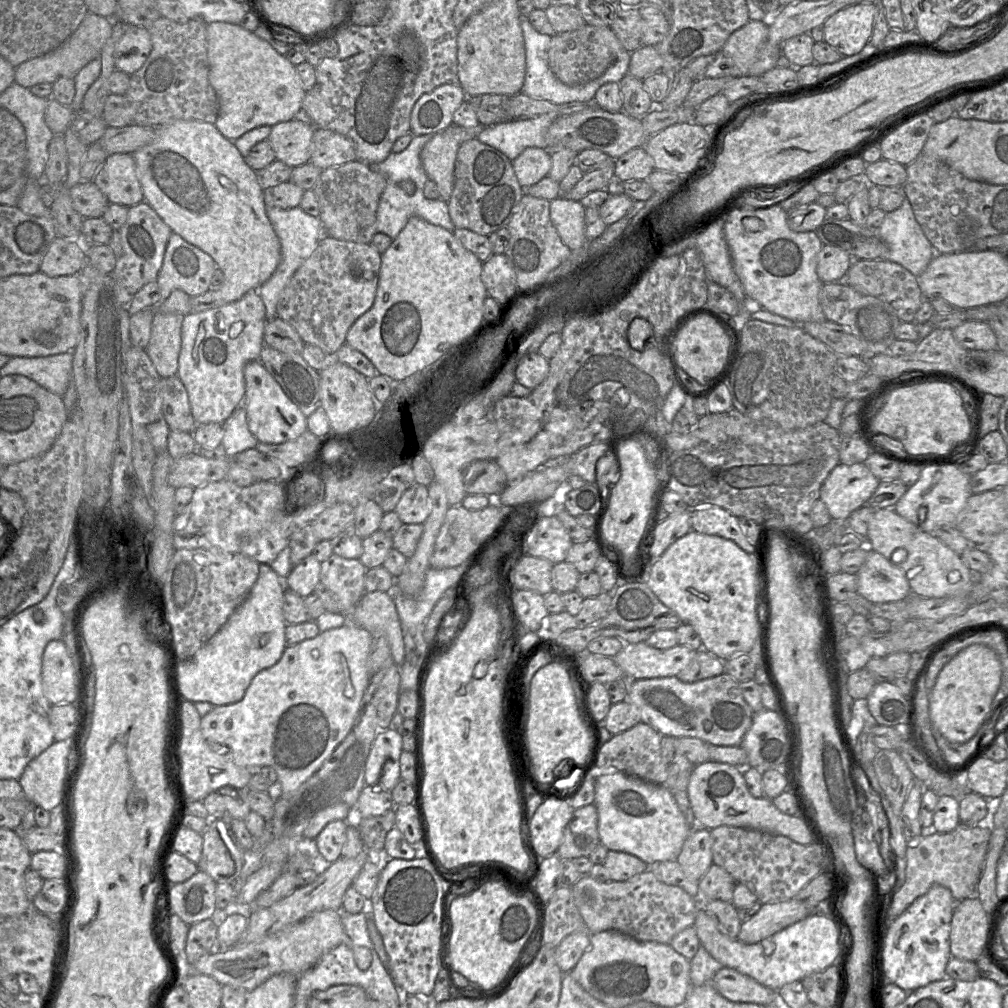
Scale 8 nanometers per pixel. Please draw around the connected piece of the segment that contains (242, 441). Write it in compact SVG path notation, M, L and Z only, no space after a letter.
M246 408L237 409L223 423L224 436L222 445L227 457L235 457L237 454L256 448L259 441L251 433L248 426Z

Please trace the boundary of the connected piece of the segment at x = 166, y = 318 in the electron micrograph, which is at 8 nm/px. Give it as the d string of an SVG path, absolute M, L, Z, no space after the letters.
M156 312L147 353L161 378L176 376L182 347L183 315Z

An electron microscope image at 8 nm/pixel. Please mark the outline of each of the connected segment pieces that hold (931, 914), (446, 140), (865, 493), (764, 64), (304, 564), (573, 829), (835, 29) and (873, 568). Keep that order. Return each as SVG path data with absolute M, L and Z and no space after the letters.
M933 885L887 928L882 950L882 966L887 983L913 992L947 977L946 966L952 958L950 931L955 902L949 889Z
M439 132L432 136L421 151L421 162L430 180L434 181L441 199L448 201L454 188L455 162L460 143Z
M839 463L823 482L820 499L833 522L846 522L855 510L867 504L879 483L864 463Z
M749 20L743 27L734 31L726 43L715 55L714 61L706 68L706 78L757 76L777 66L777 61L782 55L781 46L772 46L767 42L768 20Z
M313 555L305 558L294 567L286 579L283 579L286 589L306 598L314 593L320 582L321 563Z
M590 804L574 810L556 853L562 860L588 857L600 843L598 811Z
M859 3L836 12L822 25L823 41L843 57L869 49L878 6L879 3Z
M869 549L865 563L857 573L857 593L871 603L897 602L911 594L903 572L882 554Z

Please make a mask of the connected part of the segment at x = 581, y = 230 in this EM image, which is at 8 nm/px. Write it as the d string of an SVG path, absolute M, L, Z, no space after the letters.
M559 196L550 201L550 219L563 243L577 250L586 242L586 208L579 202Z

